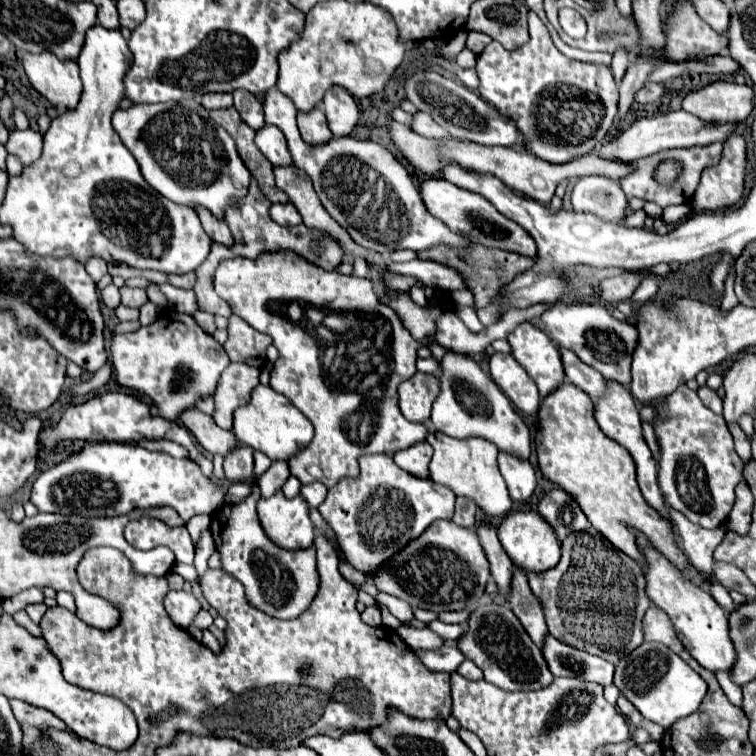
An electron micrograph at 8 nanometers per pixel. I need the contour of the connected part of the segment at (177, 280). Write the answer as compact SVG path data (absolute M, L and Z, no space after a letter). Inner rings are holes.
M188 272L188 274L182 274L182 276L174 276L174 274L168 276L168 284L172 284L176 288L182 288L182 290L192 290L194 282L196 282L194 272Z

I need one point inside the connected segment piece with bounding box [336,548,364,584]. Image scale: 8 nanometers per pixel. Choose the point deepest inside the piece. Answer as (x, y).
(349, 573)

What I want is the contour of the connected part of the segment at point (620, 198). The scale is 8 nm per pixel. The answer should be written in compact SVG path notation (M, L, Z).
M584 176L572 192L572 208L598 214L604 222L624 222L628 198L616 180L606 176Z

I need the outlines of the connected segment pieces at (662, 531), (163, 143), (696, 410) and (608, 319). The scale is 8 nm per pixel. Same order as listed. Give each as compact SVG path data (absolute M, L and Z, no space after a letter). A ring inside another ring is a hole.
M564 382L556 392L542 400L538 412L536 448L542 474L570 492L588 516L590 524L598 528L618 550L636 562L644 562L644 554L630 532L636 528L648 538L652 548L666 556L686 578L690 578L696 586L706 584L706 578L690 564L688 556L678 544L678 538L674 538L676 532L672 522L658 516L658 512L642 498L636 482L634 460L630 458L628 450L606 438L598 422L594 422L594 404L586 392Z
M196 100L166 104L134 104L112 114L114 130L136 158L144 180L170 202L210 210L224 220L226 208L248 194L252 174L244 166L232 136L218 126Z
M686 384L678 386L674 394L668 394L654 410L654 432L660 446L658 486L666 506L682 512L692 524L718 528L728 520L735 502L736 484L742 480L744 470L724 418L708 410Z
M558 300L552 302L552 306L538 318L538 322L532 324L550 334L558 346L572 350L584 364L598 370L604 378L620 382L622 386L630 384L630 362L634 346L638 342L638 332L630 322L616 320L602 304L568 304L564 300Z

